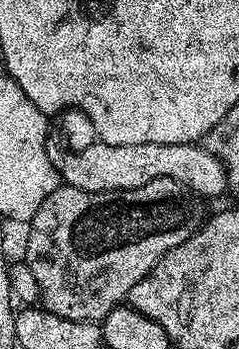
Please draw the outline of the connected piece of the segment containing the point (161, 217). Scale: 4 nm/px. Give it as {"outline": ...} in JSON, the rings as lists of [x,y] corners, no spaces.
{"outline":[[[157,179],[148,185],[140,185],[140,189],[131,191],[105,191],[104,193],[88,193],[84,189],[76,189],[69,185],[59,185],[51,195],[36,209],[36,213],[31,216],[28,224],[30,236],[26,239],[25,262],[29,264],[32,273],[35,274],[36,281],[39,283],[39,293],[41,295],[41,306],[52,312],[54,315],[64,317],[68,321],[84,321],[85,323],[98,323],[112,313],[112,309],[119,306],[129,296],[132,285],[140,281],[149,271],[156,266],[164,256],[172,249],[184,245],[202,226],[207,218],[208,211],[204,208],[203,200],[195,195],[193,191],[188,190],[184,185],[180,185],[174,179]]]}

